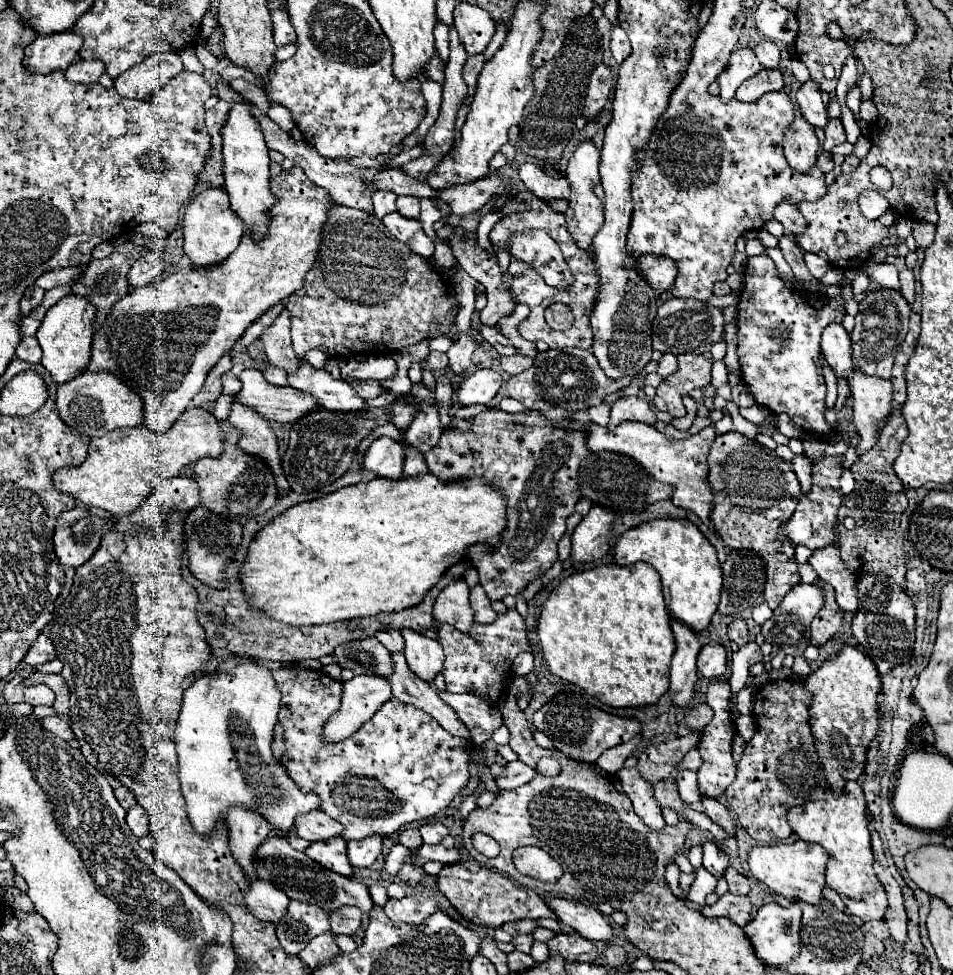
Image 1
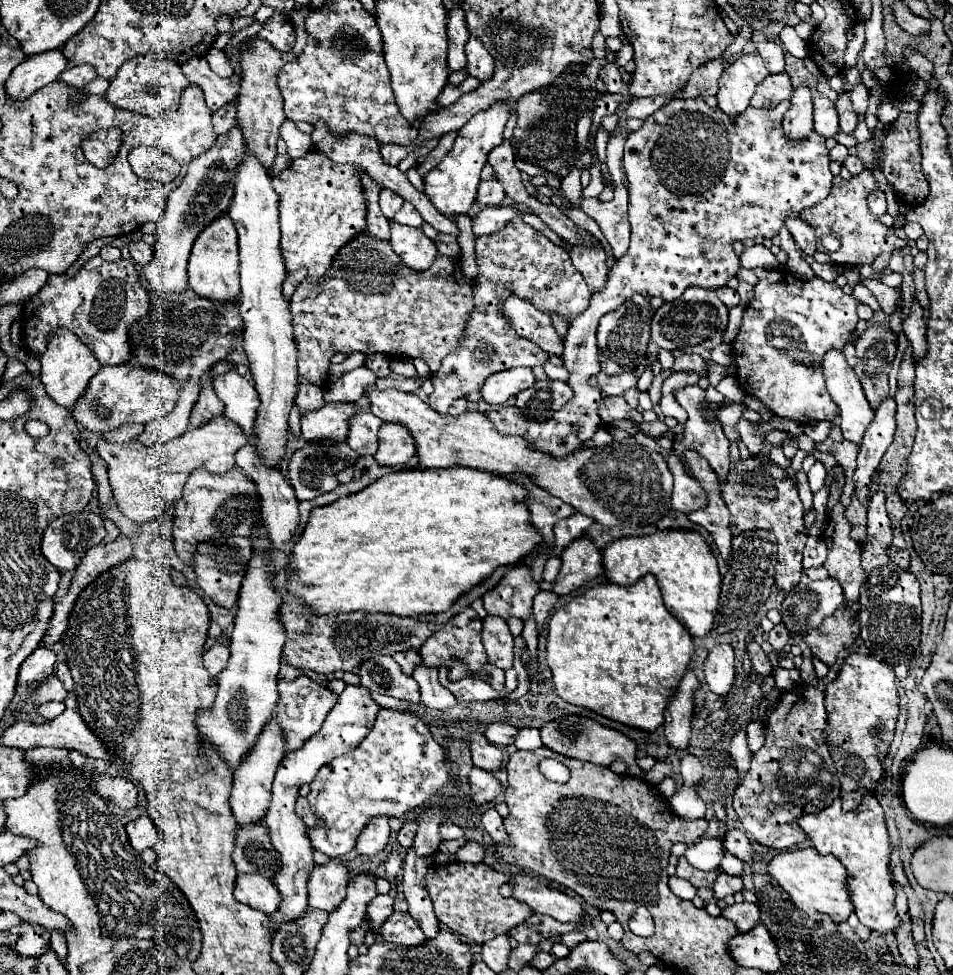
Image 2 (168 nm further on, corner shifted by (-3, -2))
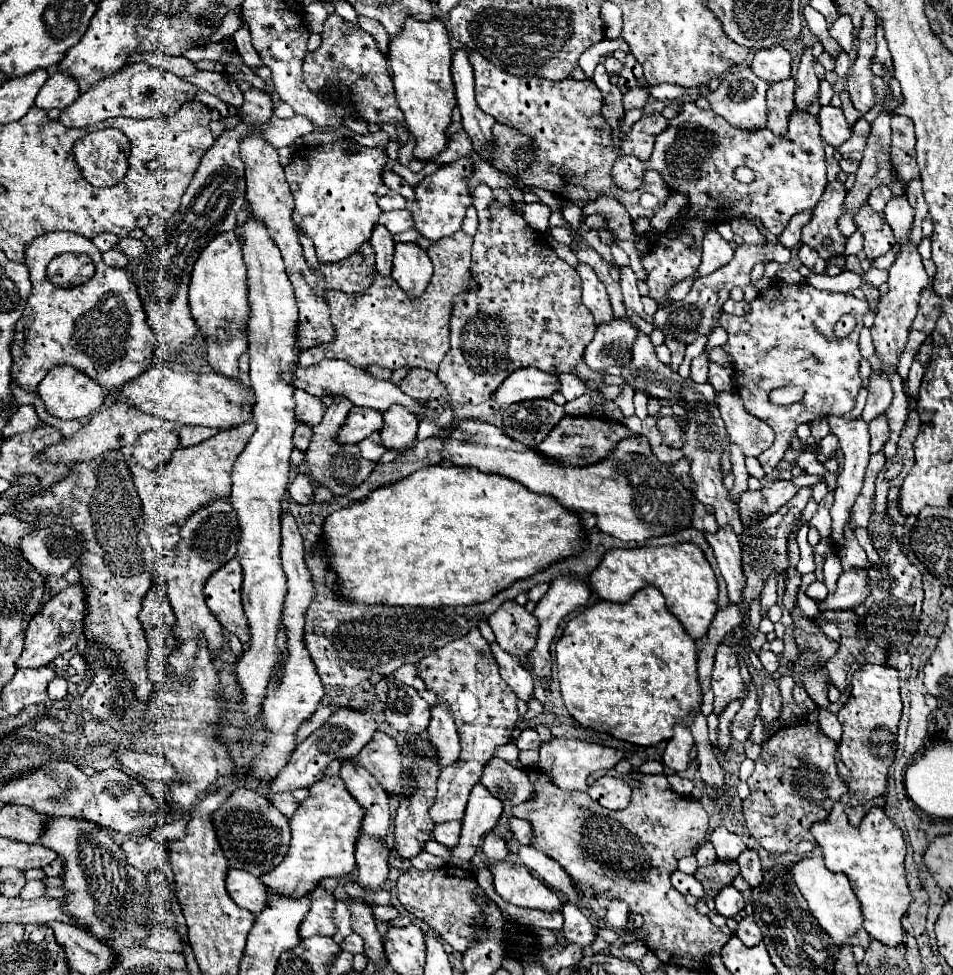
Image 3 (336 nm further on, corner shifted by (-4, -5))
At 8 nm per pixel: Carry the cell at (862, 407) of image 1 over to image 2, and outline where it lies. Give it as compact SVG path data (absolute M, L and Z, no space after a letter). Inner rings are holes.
M886 398L876 410L876 416L868 432L864 434L864 440L858 452L858 468L854 472L854 494L864 506L870 504L868 490L872 484L872 474L878 468L886 448L894 440L894 428L896 428L894 416L896 416L896 402L892 398Z

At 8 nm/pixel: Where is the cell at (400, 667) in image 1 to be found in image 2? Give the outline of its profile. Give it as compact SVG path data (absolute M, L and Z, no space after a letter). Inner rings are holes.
M482 734L472 736L470 750L472 750L472 762L476 768L496 774L504 766L504 752L498 746L490 744Z

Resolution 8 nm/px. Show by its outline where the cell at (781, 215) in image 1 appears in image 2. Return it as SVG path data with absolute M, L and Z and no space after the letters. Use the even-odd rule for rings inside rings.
M788 218L786 228L790 230L790 234L794 236L798 248L806 256L812 256L816 252L816 236L814 236L814 230L808 224L804 224L800 218Z

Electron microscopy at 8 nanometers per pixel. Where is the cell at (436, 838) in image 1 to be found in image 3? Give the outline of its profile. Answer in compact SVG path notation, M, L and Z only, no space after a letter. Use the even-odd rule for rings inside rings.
M443 823L441 827L433 829L433 839L447 845L447 847L457 847L461 837L461 823Z

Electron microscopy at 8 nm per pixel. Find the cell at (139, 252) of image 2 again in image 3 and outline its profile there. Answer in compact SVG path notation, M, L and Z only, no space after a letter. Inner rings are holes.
M123 237L119 241L119 249L129 257L129 259L139 259L145 253L145 245L139 239L127 239Z

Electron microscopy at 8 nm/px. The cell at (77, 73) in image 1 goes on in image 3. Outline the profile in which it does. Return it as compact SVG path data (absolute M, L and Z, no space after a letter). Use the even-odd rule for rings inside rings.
M55 73L47 79L43 89L39 91L35 105L41 109L65 109L79 97L79 85L77 79L65 73Z

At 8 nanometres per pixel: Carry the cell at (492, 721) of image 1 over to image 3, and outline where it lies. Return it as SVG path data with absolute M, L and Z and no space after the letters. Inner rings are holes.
M523 729L521 735L513 741L517 745L517 749L539 749L541 741L535 729Z

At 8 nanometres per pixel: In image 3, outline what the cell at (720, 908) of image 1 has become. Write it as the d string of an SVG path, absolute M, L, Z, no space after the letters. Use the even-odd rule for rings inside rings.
M747 915L739 921L739 927L737 927L737 937L747 945L747 947L753 947L757 945L763 937L761 937L761 929L757 927L753 915Z

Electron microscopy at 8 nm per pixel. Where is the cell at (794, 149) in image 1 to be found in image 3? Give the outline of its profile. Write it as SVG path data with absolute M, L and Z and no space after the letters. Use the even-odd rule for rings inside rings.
M805 49L799 69L797 69L797 77L795 77L795 105L809 111L809 107L813 105L813 101L819 95L819 79L813 71L813 63L815 57L811 55L811 49Z

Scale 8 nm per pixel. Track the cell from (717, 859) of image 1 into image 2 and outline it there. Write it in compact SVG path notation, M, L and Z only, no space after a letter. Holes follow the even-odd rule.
M722 872L714 884L714 898L716 900L722 900L726 898L728 894L736 894L736 892L742 892L744 890L744 884L742 884L742 878L738 876L728 876L726 872Z

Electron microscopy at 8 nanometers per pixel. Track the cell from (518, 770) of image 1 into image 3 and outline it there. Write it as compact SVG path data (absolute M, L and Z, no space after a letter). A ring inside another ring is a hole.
M481 783L473 785L467 811L463 817L461 839L459 839L459 845L453 847L453 861L451 861L453 865L471 869L469 861L475 855L477 845L495 827L495 823L501 817L501 811L503 807L499 797L495 797L491 791L481 787Z

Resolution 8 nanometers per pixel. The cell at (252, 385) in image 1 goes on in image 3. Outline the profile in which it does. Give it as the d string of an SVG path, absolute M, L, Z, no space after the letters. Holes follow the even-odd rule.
M353 407L347 421L337 433L337 443L359 443L373 431L381 429L381 413L369 411L369 407Z

